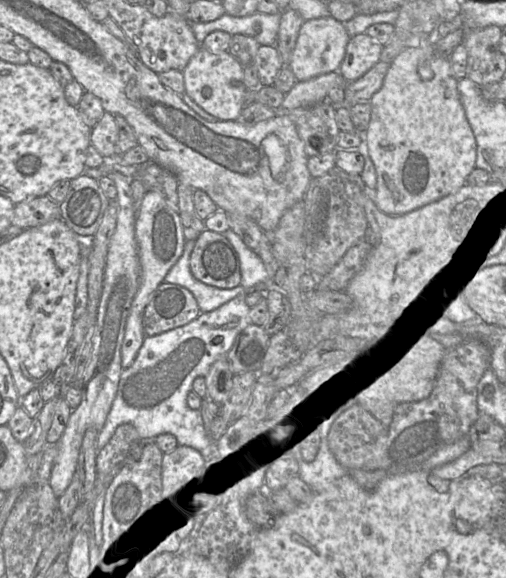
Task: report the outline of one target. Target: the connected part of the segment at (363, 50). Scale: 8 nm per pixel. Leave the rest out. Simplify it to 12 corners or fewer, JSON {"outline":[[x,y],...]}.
{"outline":[[350,37],[339,73],[357,80],[380,61],[383,45]]}

